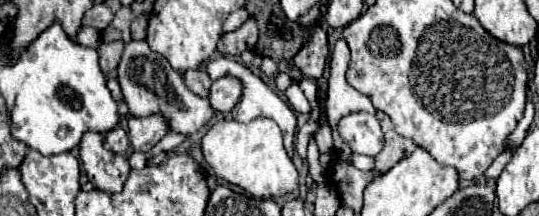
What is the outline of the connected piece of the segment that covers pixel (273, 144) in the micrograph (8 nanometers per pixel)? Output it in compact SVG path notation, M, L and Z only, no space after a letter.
M230 117L222 119L204 135L202 153L216 177L246 189L254 197L278 199L298 187L298 171L282 145L280 127L272 119L256 117L250 123L238 123Z

